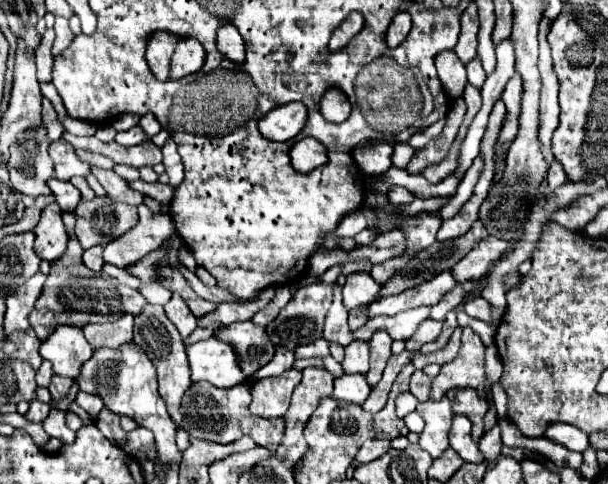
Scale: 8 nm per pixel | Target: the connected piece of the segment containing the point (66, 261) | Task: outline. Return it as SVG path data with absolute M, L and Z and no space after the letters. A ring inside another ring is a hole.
M63 212L62 221L69 235L69 247L57 261L51 263L51 273L49 273L49 279L45 283L45 291L41 293L41 297L37 301L37 307L35 307L33 315L30 315L29 318L31 327L35 329L37 337L41 341L47 339L55 331L55 327L59 327L59 325L77 325L77 327L82 328L83 325L89 323L89 319L93 323L105 323L105 321L117 321L125 313L125 311L121 311L121 299L117 299L120 297L118 281L102 272L93 273L81 261L84 249L81 247L79 239L75 237L75 214ZM93 291L99 291L99 297L96 297L96 299L93 299ZM81 295L89 295L89 299L81 297ZM101 299L105 299L105 303L101 303ZM78 300L93 303L93 315L91 313L83 313L81 321L75 321L77 319L75 313L79 313Z

